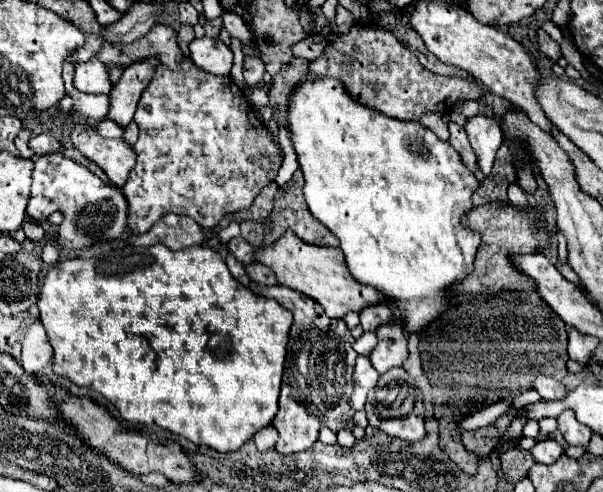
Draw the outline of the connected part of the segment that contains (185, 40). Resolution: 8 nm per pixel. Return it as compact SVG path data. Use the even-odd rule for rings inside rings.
M182 25L182 29L178 31L178 47L184 51L184 55L188 55L188 45L194 39L194 29L188 25Z

